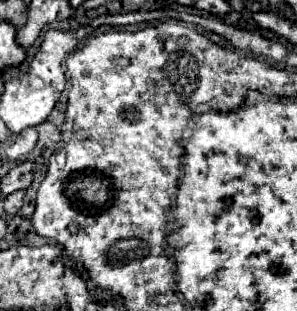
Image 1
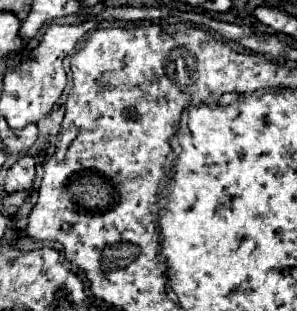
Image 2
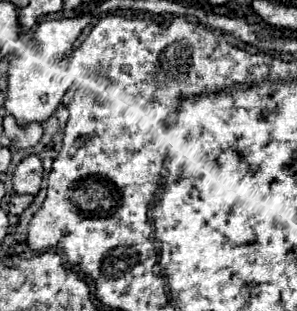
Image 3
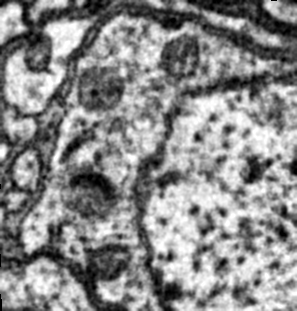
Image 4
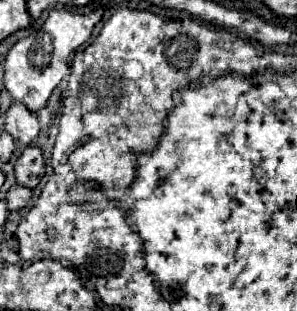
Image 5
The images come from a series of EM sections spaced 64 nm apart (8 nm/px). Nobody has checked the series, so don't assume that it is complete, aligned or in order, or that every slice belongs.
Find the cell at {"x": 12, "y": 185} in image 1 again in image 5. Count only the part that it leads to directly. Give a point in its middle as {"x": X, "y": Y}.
{"x": 30, "y": 167}

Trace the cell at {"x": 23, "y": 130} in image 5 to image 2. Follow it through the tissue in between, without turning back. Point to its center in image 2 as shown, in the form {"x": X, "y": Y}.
{"x": 17, "y": 141}

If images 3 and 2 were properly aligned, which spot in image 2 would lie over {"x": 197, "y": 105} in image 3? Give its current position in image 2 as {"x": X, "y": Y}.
{"x": 202, "y": 108}

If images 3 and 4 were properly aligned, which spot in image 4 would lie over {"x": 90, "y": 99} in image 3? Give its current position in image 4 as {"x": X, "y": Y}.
{"x": 85, "y": 97}

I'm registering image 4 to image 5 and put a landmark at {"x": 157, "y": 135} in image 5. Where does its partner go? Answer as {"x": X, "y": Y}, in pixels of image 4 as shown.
{"x": 157, "y": 135}

